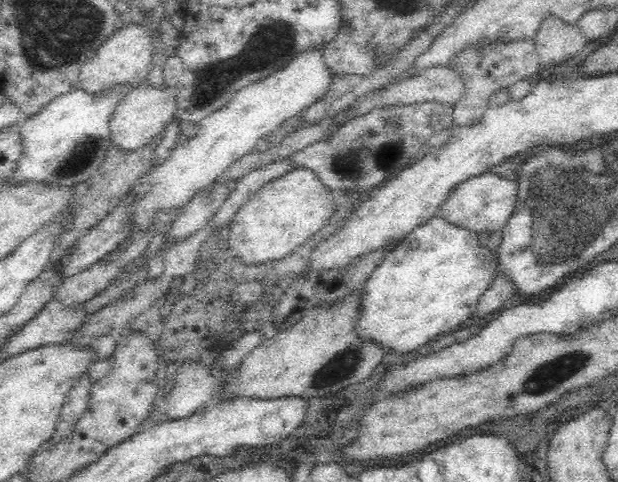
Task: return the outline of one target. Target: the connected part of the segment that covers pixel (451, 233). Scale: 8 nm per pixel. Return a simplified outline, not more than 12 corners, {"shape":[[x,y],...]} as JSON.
{"shape":[[432,215],[365,281],[364,331],[417,349],[463,325],[500,246]]}

